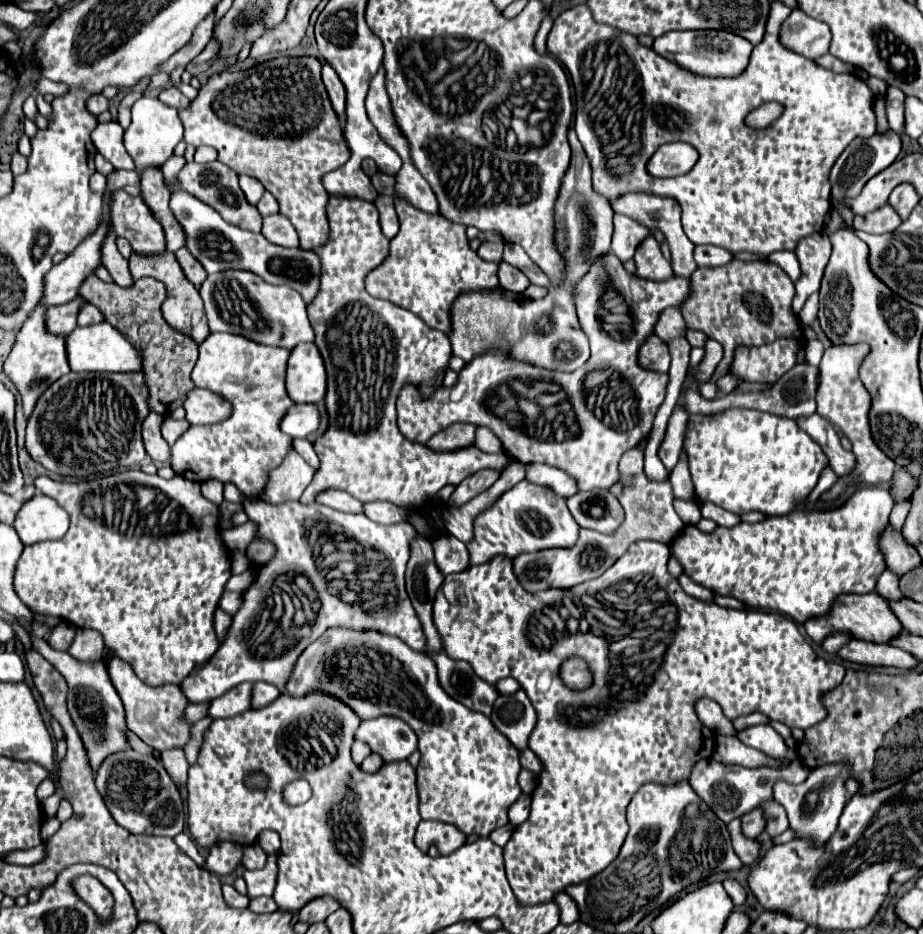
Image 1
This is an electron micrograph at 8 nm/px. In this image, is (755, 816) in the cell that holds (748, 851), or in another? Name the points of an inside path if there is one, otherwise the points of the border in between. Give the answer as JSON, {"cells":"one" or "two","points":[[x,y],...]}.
{"cells":"two","points":[[740,819],[742,832],[748,838],[756,839]]}

